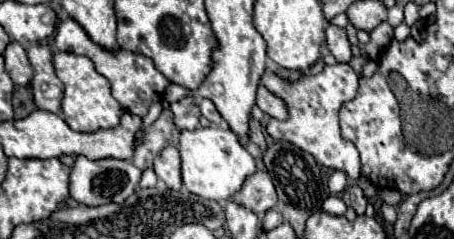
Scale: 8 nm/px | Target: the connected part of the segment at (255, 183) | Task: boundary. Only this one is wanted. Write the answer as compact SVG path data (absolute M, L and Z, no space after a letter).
M255 171L253 175L249 175L249 179L245 179L245 187L241 187L233 201L253 209L257 215L263 215L265 211L273 209L277 203L277 193L269 173Z

